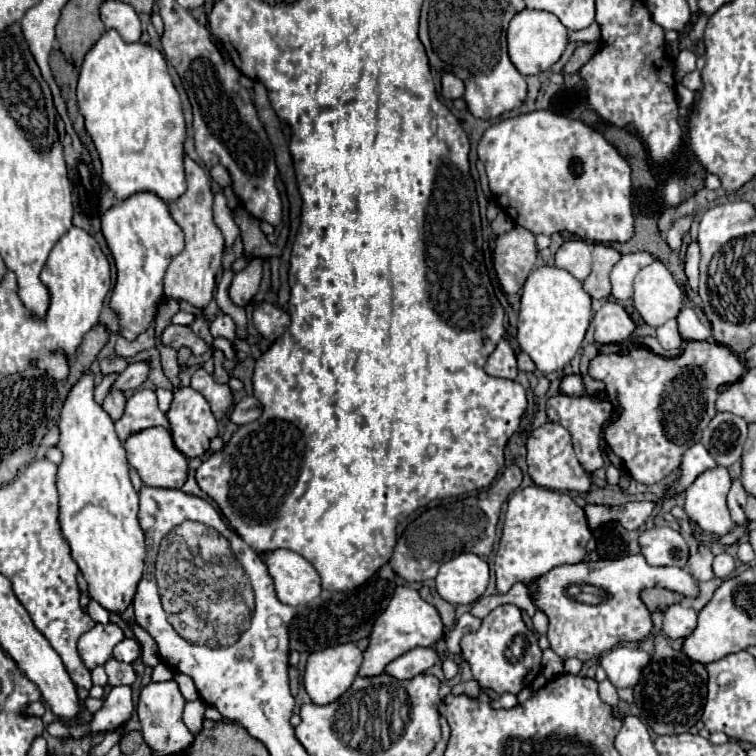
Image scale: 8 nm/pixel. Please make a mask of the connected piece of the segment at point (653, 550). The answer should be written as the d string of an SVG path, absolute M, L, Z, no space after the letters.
M664 526L650 528L640 534L640 552L652 566L678 566L688 562L688 544L680 532Z

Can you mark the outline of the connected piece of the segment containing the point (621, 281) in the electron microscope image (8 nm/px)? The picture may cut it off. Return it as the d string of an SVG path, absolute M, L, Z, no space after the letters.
M634 252L634 254L624 254L620 258L618 264L614 264L612 272L610 272L610 280L612 280L612 296L616 300L628 300L632 298L634 290L632 290L632 282L634 276L638 274L640 268L648 266L650 262L654 262L654 256L650 252Z

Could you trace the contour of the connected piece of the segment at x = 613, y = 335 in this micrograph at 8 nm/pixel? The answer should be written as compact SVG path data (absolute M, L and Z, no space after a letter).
M608 300L594 316L594 338L598 344L616 344L628 340L628 336L634 332L636 324L626 312L626 308L616 302Z

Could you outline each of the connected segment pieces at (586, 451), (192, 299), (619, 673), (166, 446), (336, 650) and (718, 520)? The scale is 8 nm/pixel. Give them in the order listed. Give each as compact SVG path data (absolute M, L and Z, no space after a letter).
M558 394L546 402L546 412L552 422L562 424L572 434L572 444L574 444L576 456L586 472L594 472L596 468L600 468L604 464L602 454L600 454L600 434L602 434L604 422L612 418L612 404L610 402L602 400L602 396L598 396L598 398L586 398L586 396L572 398L572 396Z
M188 156L184 160L184 166L186 166L188 188L178 200L170 202L170 214L180 224L180 228L186 236L186 246L178 256L172 258L172 262L166 270L164 296L186 300L194 308L202 310L212 300L212 292L216 288L216 272L220 268L222 254L224 254L224 236L212 220L214 194L210 190L210 176L206 174L206 170L202 166L198 166Z
M616 646L602 656L600 666L606 670L608 680L616 688L634 688L648 662L650 656L642 648Z
M154 426L150 430L140 430L138 434L130 434L130 438L126 438L126 442L124 442L124 448L128 454L130 466L140 474L140 478L146 486L180 488L184 484L188 460L174 448L168 428Z
M354 642L328 646L326 650L318 650L318 652L310 654L306 660L306 670L304 670L304 688L306 688L308 696L312 698L312 702L324 706L324 704L334 702L336 698L340 698L354 682L360 664L362 664L362 650Z
M724 466L702 472L686 488L686 514L710 534L724 536L734 528L730 512L726 508L726 496L730 490L730 476Z

